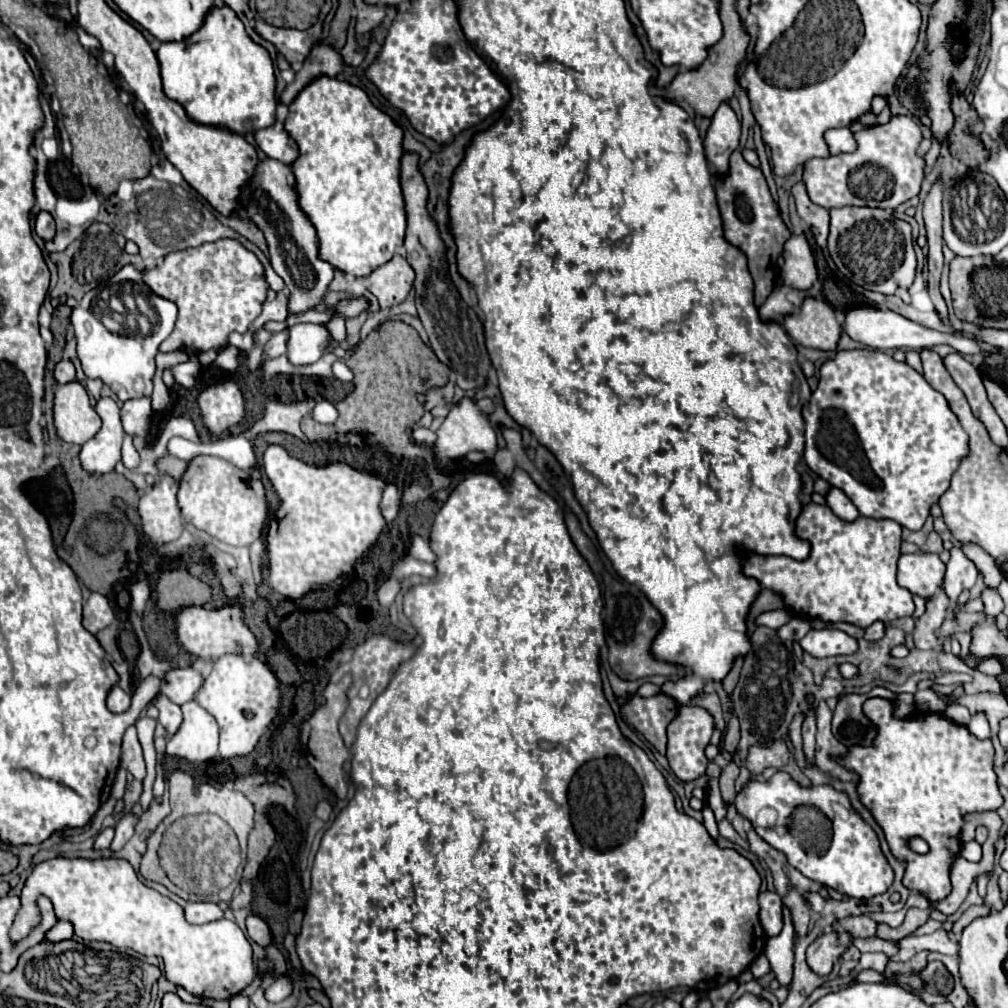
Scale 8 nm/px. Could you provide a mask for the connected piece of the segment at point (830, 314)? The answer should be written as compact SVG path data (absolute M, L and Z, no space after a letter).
M805 297L795 313L785 315L783 327L799 345L823 351L833 351L841 335L835 309L825 299L815 297Z

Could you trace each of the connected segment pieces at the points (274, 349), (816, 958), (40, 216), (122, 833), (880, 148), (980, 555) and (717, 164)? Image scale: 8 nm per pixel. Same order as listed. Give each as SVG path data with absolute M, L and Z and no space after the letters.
M283 329L283 331L275 333L275 335L267 341L267 345L265 345L265 359L283 355L283 353L287 351L287 341L289 341L289 329Z
M835 931L819 935L807 949L807 963L809 969L821 977L829 975L833 969L835 959L839 959L843 953L843 945L839 943L839 937Z
M39 211L39 213L37 213L35 233L37 233L41 239L45 239L45 241L55 235L55 219L51 217L51 213L47 213L47 211Z
M125 813L125 815L119 819L117 829L115 829L115 839L113 839L113 843L111 843L111 849L113 849L113 851L119 851L119 849L133 837L137 823L139 823L139 815L135 815L135 813Z
M891 115L889 123L871 125L853 133L853 137L857 141L855 151L809 159L805 163L803 183L815 205L825 209L845 205L895 209L897 205L919 195L925 177L925 159L917 155L923 135L913 117Z
M965 543L963 545L963 553L979 567L979 571L985 575L985 583L989 587L997 587L999 585L999 581L1003 579L1003 573L981 547L977 547L973 543Z
M723 101L715 111L709 131L705 135L705 153L711 165L711 173L725 173L729 167L729 155L739 147L741 123L731 109L729 101Z

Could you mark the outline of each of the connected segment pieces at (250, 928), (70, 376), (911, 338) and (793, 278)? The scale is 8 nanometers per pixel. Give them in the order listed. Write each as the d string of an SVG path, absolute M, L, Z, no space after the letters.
M253 913L247 917L247 933L249 933L249 937L251 937L257 945L267 947L267 945L271 943L271 933L269 933L267 923L265 923L261 917L253 915Z
M61 359L55 367L55 379L57 383L69 383L75 379L75 367L69 359Z
M859 303L859 305L853 305L851 309L845 311L845 333L853 341L859 341L859 343L863 343L871 349L931 349L933 345L947 343L959 353L969 353L969 355L981 353L979 345L971 339L957 337L953 333L941 333L941 331L927 329L919 323L905 319L903 315L899 315L891 309L885 309L885 307L879 307L879 305L869 305L869 303Z
M791 235L783 251L785 265L781 269L783 283L795 289L809 289L817 279L817 267L811 253L811 247L805 235Z

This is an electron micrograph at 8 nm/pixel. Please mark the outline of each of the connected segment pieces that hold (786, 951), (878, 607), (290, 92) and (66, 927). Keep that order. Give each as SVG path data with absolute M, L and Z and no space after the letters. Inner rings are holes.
M783 905L783 929L767 941L765 957L769 959L777 981L789 985L793 979L793 923L787 905Z
M807 503L803 505L797 521L795 535L811 543L811 553L807 559L797 561L791 557L759 555L753 551L743 551L743 575L757 579L761 587L771 589L783 597L785 607L791 615L803 619L821 619L825 623L851 623L857 627L869 627L875 621L891 623L899 617L909 617L915 609L913 595L897 585L897 559L901 557L901 525L891 519L869 519L857 517L855 521L839 519L827 505Z
M315 43L309 57L305 59L303 67L297 71L295 75L295 81L289 83L285 87L285 91L281 93L281 103L289 105L295 95L309 83L313 81L315 77L319 75L329 75L329 77L337 77L337 73L343 69L343 57L337 49L333 49L331 45L327 43Z
M59 921L45 933L45 941L49 941L49 943L61 943L67 939L73 939L73 927L71 927L71 923L65 923L65 921Z

